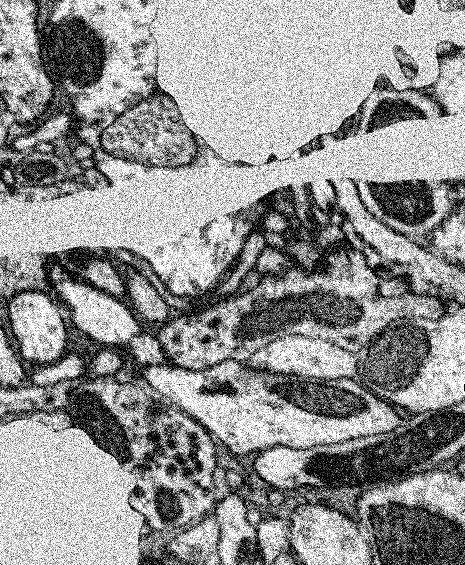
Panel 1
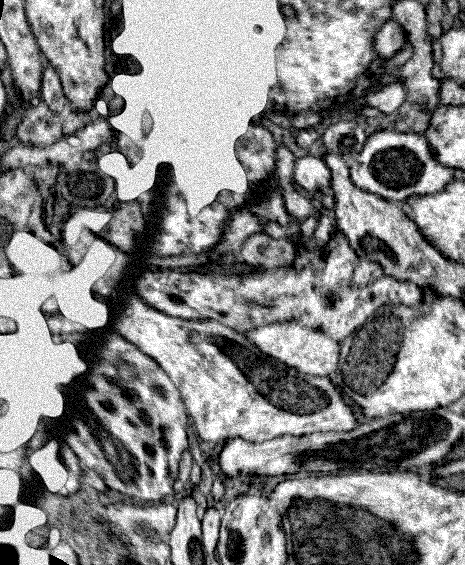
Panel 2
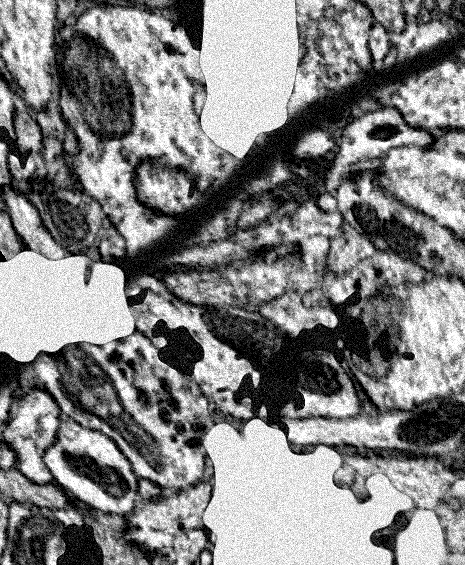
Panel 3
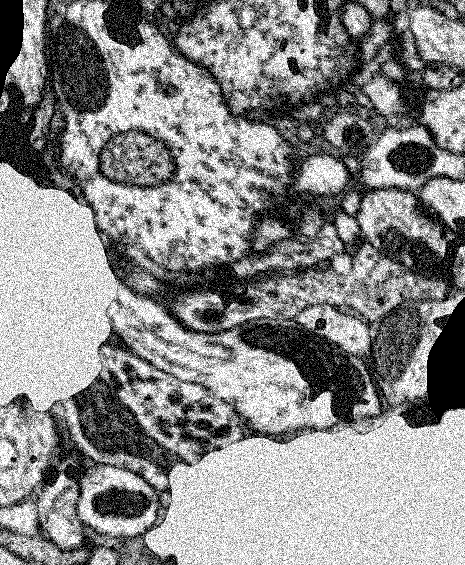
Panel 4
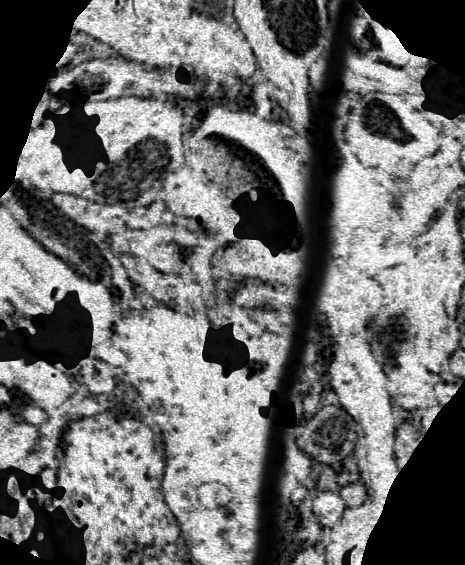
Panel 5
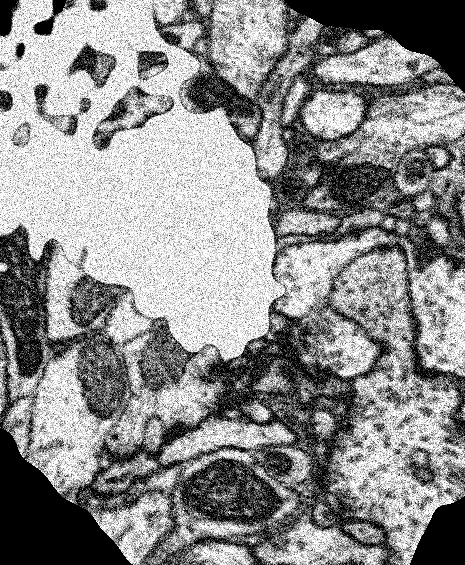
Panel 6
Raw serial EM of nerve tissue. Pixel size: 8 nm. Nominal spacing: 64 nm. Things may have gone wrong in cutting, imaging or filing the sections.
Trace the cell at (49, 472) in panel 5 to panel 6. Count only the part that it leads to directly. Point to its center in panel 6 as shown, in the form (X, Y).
(365, 534)

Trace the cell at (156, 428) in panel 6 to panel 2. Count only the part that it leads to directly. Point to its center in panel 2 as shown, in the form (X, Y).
(366, 272)

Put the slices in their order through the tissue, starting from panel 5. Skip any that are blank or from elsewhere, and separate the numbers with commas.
5, 3, 4, 2, 1, 6

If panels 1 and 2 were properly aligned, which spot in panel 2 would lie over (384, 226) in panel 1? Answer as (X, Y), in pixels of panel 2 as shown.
(374, 198)

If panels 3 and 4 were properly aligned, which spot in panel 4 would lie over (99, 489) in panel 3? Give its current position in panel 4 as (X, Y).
(128, 518)

